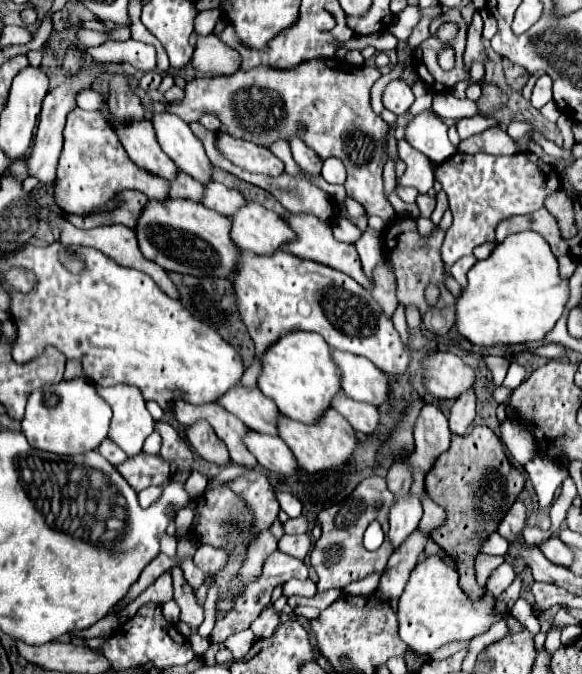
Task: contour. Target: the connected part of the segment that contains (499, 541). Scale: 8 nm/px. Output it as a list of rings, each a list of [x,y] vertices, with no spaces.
[[[497,532],[491,534],[491,538],[483,544],[481,552],[485,554],[497,554],[497,556],[505,556],[507,554],[507,548],[509,548],[509,542],[505,538],[501,538]]]

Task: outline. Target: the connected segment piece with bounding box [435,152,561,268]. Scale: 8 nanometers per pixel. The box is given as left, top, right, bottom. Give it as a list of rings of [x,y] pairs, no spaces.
[[[519,152],[513,156],[491,154],[461,154],[437,166],[435,178],[441,182],[453,212],[453,224],[441,244],[441,260],[451,268],[459,258],[473,254],[475,246],[495,242],[495,228],[509,216],[531,214],[543,208],[545,198],[561,190],[557,170],[533,152]]]

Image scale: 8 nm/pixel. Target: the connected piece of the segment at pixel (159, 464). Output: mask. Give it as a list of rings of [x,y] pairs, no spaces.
[[[143,452],[127,458],[117,470],[135,492],[149,486],[161,486],[169,476],[169,464],[165,464],[165,460],[159,460],[159,456],[145,456]]]

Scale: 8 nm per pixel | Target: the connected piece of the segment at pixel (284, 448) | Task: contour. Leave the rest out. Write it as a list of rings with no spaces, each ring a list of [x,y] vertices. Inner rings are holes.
[[[249,432],[245,436],[245,446],[249,452],[257,458],[259,466],[279,474],[279,476],[291,476],[299,470],[299,464],[289,450],[289,446],[279,436],[267,436],[259,432]]]

